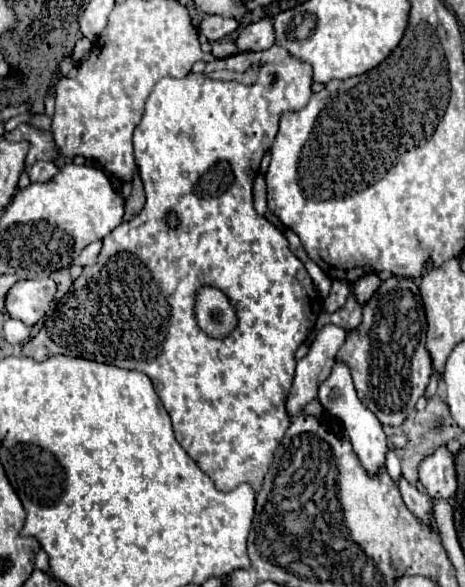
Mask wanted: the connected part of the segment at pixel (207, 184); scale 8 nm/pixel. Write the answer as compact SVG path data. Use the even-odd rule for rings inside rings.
M274 43L270 49L266 51L248 51L248 53L236 53L230 55L226 59L216 59L206 63L206 73L202 75L194 75L188 73L182 79L172 79L172 77L164 77L160 79L152 93L146 99L146 107L144 107L144 115L142 121L138 123L136 131L134 131L134 155L136 155L136 165L140 171L140 177L144 181L144 189L146 189L146 205L144 209L128 223L118 225L106 239L104 239L104 247L98 255L96 265L92 267L84 267L82 275L74 281L72 291L68 291L64 295L64 299L56 305L54 313L50 317L46 317L44 327L40 329L40 333L30 339L28 343L24 343L22 347L22 355L28 355L36 361L42 361L46 355L68 355L68 357L84 357L84 359L94 359L100 363L108 363L108 365L116 365L116 367L124 367L124 369L134 369L134 371L142 371L144 375L148 375L154 383L154 389L164 405L164 409L170 413L172 417L172 425L174 425L174 433L176 433L176 441L182 445L182 449L198 463L198 467L214 481L214 485L218 487L218 491L232 491L234 487L248 483L252 485L252 489L258 493L262 489L262 479L274 459L274 451L278 447L278 443L282 441L284 431L290 425L288 413L286 413L286 399L294 381L294 353L300 347L302 341L306 341L308 333L312 331L318 315L322 313L322 299L318 297L318 291L310 279L310 275L306 273L304 265L296 259L296 255L290 251L288 247L288 239L282 235L280 229L276 229L268 219L258 217L258 213L254 211L254 201L252 201L252 181L258 175L260 169L260 161L264 157L264 153L272 147L276 133L278 133L278 123L280 117L286 111L300 111L310 95L312 95L312 71L308 63L302 63L300 59L294 59L294 55L290 55L288 51L282 51L282 47L278 47L278 43ZM260 61L262 67L258 71L258 79L254 85L242 85L240 81L214 81L208 79L206 73L214 71L214 69L232 69L232 71L246 71L252 63ZM168 211L176 211L180 217L180 227L176 229L166 229L164 217ZM130 253L134 257L140 259L142 267L130 267ZM154 283L160 289L160 295L154 295ZM200 285L214 285L220 287L232 301L232 305L236 307L238 313L238 327L224 339L212 339L206 333L202 333L194 321L194 295L196 289Z

